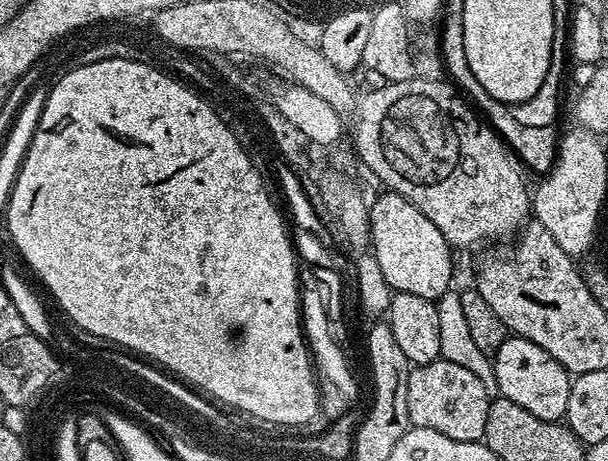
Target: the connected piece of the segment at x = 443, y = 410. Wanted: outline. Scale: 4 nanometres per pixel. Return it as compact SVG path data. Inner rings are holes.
M440 358L428 364L412 367L407 374L410 427L437 430L437 434L445 434L445 438L453 438L457 442L482 441L492 399L492 393L485 390L481 378L477 378L471 371L465 370L465 366L457 366L457 362L449 362Z

